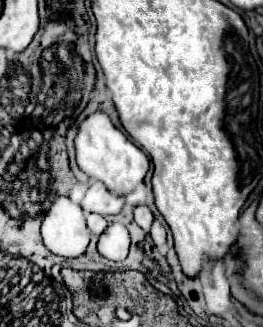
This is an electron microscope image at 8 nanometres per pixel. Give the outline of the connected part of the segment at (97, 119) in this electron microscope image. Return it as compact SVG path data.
M102 109L94 111L92 115L88 115L80 125L78 125L78 133L74 139L74 147L76 147L76 161L78 167L94 177L100 179L104 185L108 185L110 191L120 193L120 195L128 195L138 183L144 181L144 175L148 171L148 155L136 147L110 119L110 115Z

